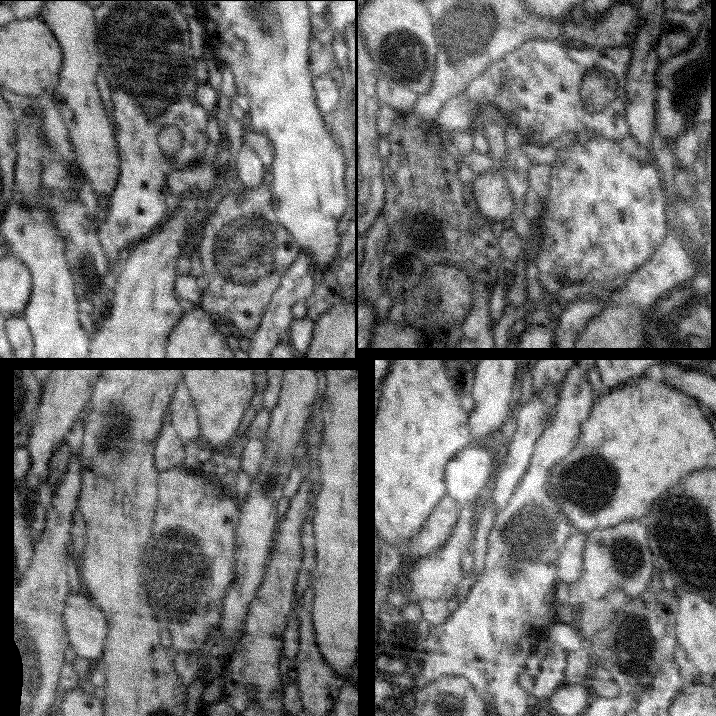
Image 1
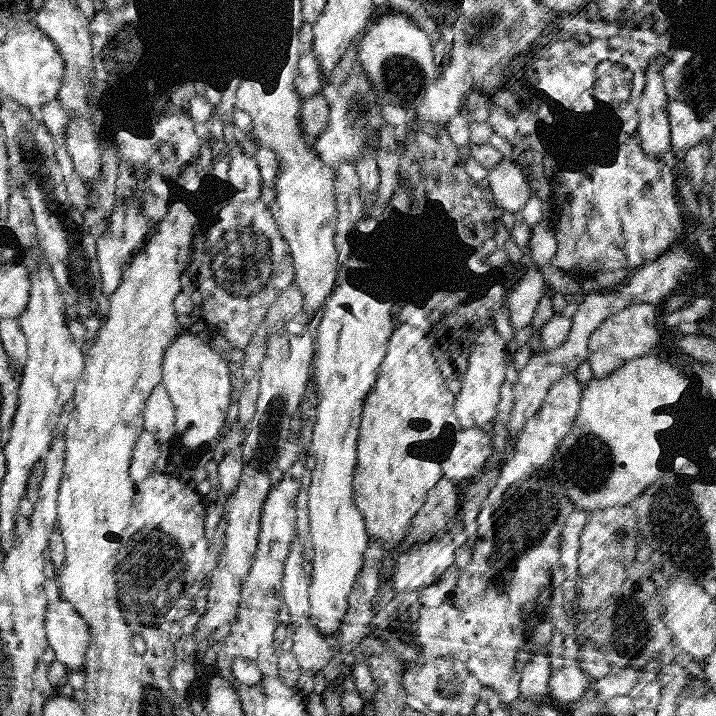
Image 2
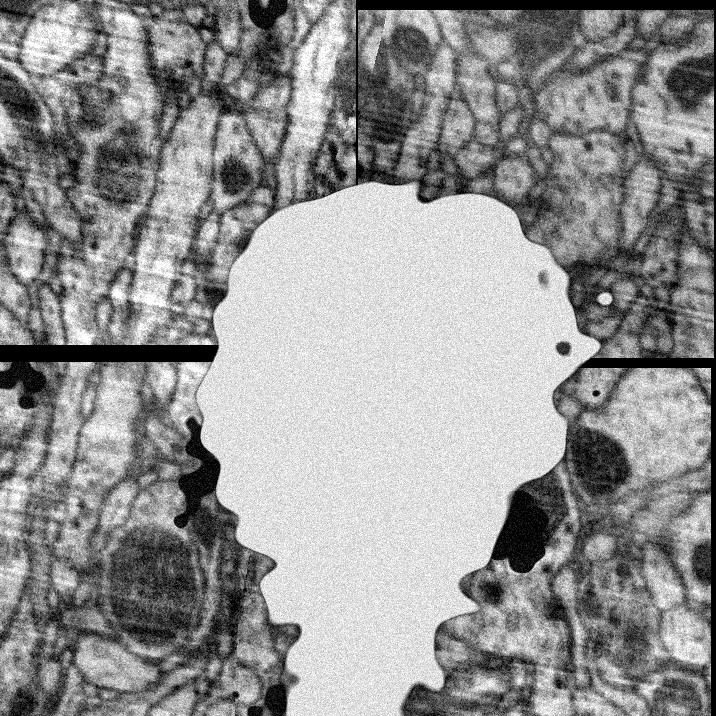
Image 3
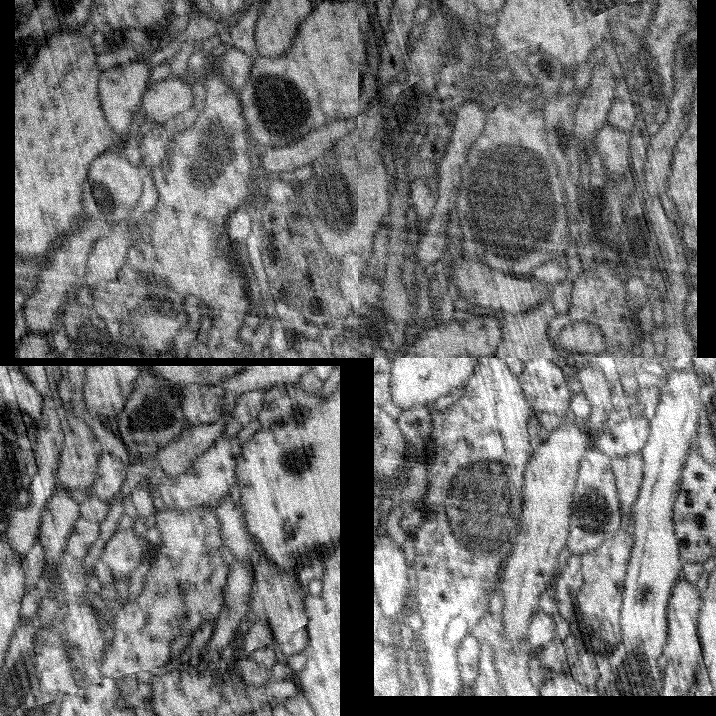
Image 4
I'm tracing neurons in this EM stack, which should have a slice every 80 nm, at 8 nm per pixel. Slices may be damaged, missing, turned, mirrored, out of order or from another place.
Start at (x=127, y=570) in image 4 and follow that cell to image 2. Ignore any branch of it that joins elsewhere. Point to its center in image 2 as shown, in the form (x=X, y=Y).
(x=507, y=180)

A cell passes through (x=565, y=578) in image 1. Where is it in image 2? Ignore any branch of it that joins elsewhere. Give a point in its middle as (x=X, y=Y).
(x=571, y=531)

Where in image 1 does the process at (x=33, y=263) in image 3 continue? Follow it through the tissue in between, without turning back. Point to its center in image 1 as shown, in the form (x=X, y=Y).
(x=8, y=284)

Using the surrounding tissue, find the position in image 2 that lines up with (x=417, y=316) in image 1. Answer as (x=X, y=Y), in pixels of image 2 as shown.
(x=430, y=311)

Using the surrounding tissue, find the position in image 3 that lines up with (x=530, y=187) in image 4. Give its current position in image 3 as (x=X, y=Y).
(x=171, y=573)

